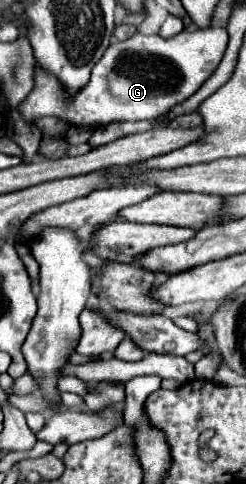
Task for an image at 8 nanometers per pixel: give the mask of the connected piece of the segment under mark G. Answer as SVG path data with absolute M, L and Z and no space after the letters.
M225 28L183 30L173 38L161 38L159 34L143 36L137 32L133 38L111 44L105 50L91 72L91 82L81 88L71 102L65 102L59 80L39 68L39 72L35 72L35 88L19 106L19 112L27 122L39 116L57 116L73 126L105 126L123 120L157 118L201 88L219 66L227 42L229 36Z

